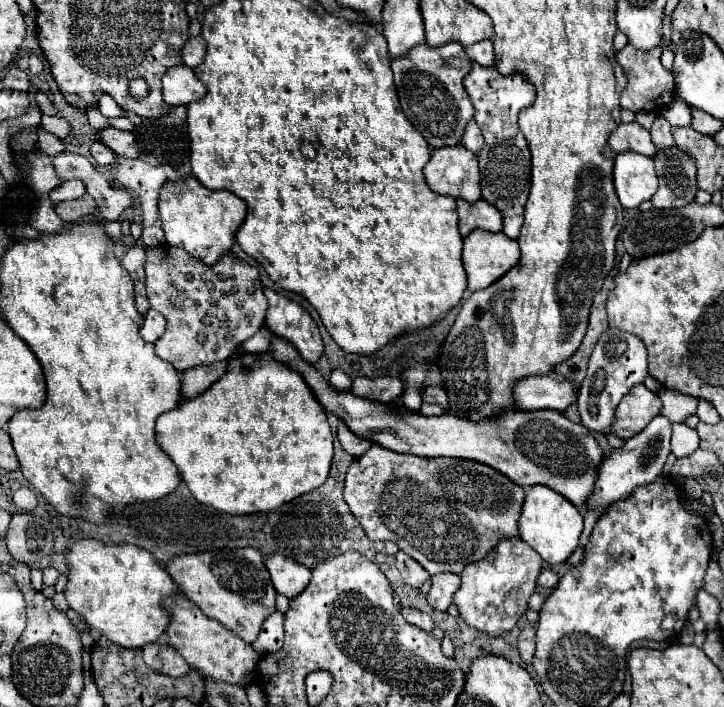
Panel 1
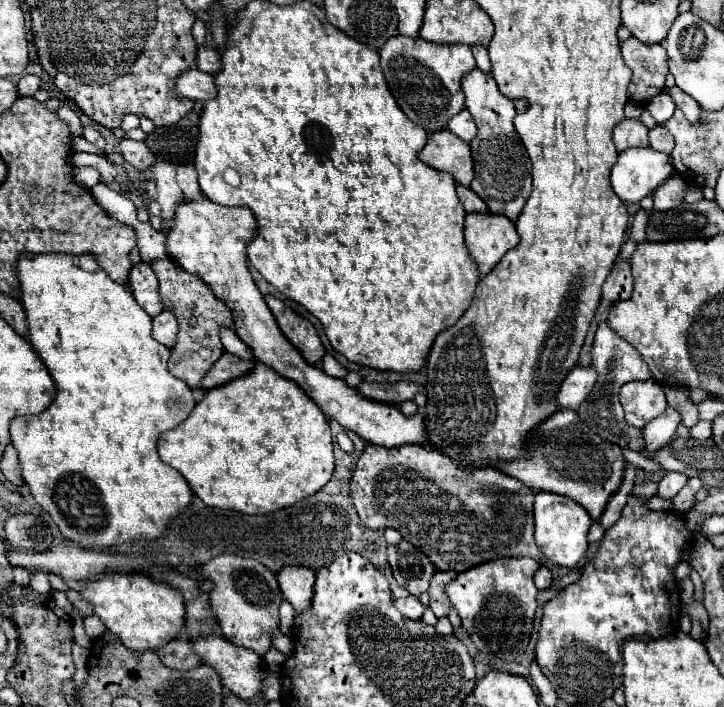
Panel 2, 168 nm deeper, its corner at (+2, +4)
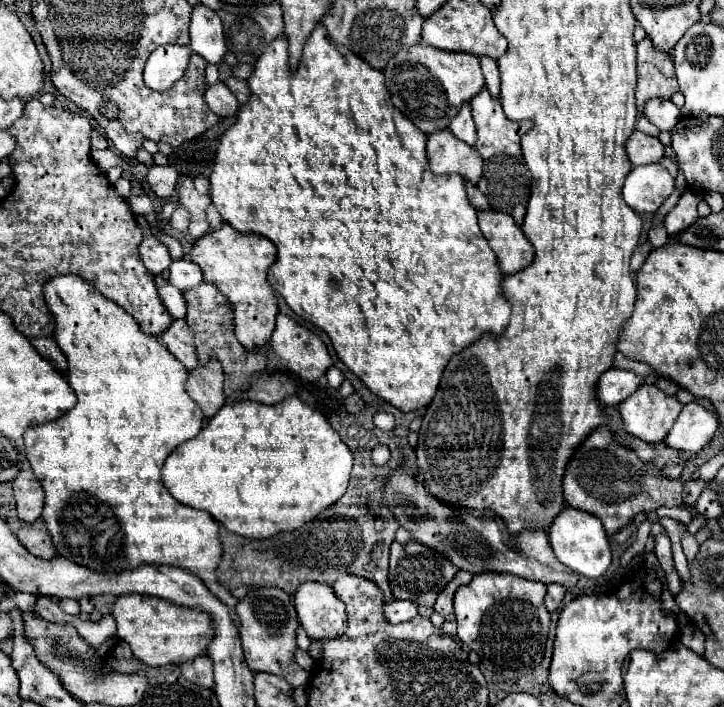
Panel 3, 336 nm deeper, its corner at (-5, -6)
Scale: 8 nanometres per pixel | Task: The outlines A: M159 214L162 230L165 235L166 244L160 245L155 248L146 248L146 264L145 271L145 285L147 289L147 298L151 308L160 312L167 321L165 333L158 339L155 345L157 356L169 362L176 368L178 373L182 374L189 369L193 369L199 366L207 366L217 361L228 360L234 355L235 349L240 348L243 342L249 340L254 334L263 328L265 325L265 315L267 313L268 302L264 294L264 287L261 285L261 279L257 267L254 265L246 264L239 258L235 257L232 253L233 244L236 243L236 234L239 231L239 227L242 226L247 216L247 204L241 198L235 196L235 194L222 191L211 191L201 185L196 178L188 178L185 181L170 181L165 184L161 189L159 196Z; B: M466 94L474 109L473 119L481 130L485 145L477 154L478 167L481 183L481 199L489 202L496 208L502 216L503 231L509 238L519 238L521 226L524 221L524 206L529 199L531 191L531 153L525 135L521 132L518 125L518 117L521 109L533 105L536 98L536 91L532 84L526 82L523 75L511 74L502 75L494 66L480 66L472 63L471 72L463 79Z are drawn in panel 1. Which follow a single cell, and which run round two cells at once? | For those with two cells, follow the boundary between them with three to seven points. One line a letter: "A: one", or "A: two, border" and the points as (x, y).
A: two, border (165, 244), (181, 247), (191, 257), (208, 266), (216, 264), (225, 255), (231, 253)
B: one

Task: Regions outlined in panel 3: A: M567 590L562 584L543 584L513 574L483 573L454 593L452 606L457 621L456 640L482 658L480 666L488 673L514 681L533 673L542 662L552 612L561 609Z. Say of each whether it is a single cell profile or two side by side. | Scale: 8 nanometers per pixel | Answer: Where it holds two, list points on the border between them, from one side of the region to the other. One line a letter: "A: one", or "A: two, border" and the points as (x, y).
A: two, border (547, 584), (544, 604), (550, 613)

